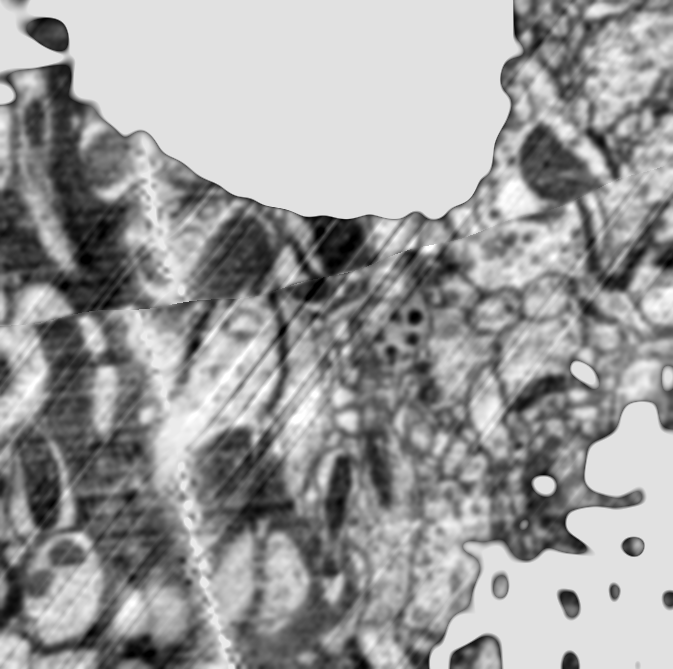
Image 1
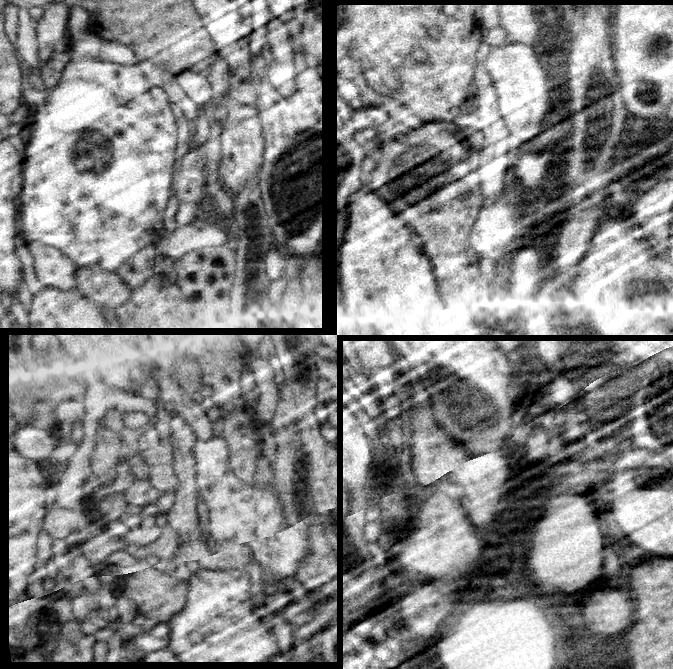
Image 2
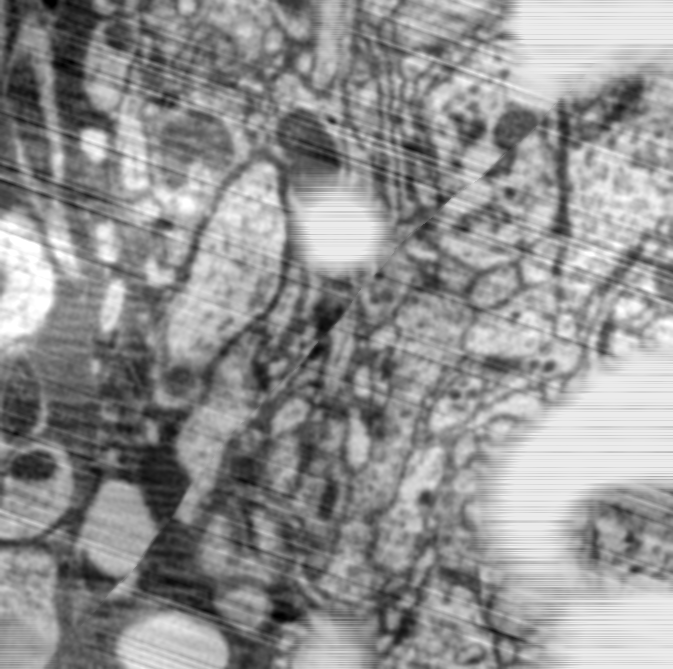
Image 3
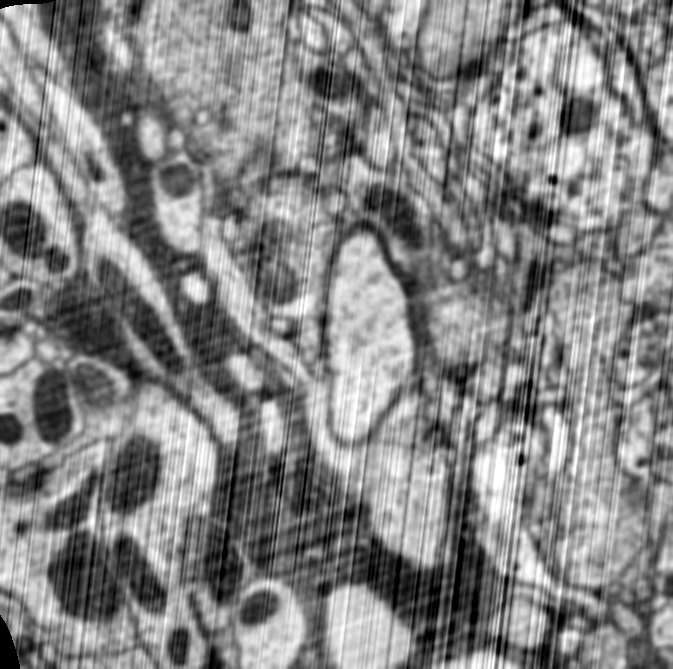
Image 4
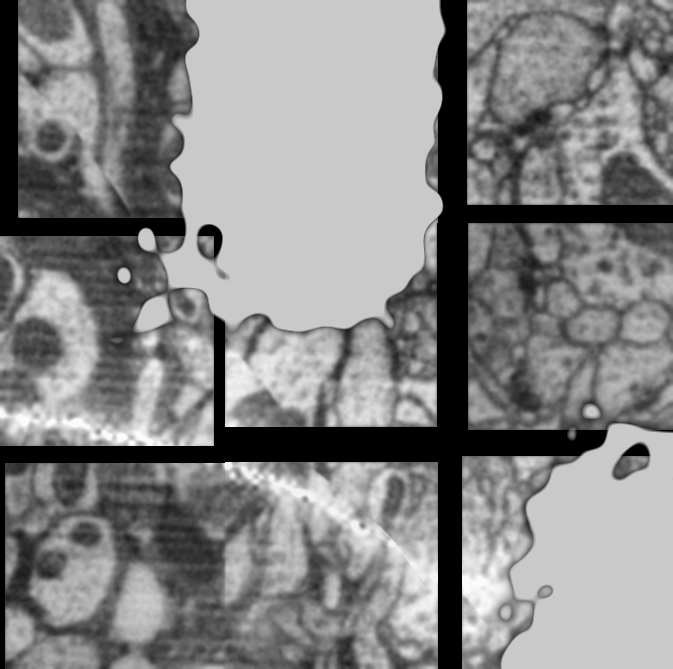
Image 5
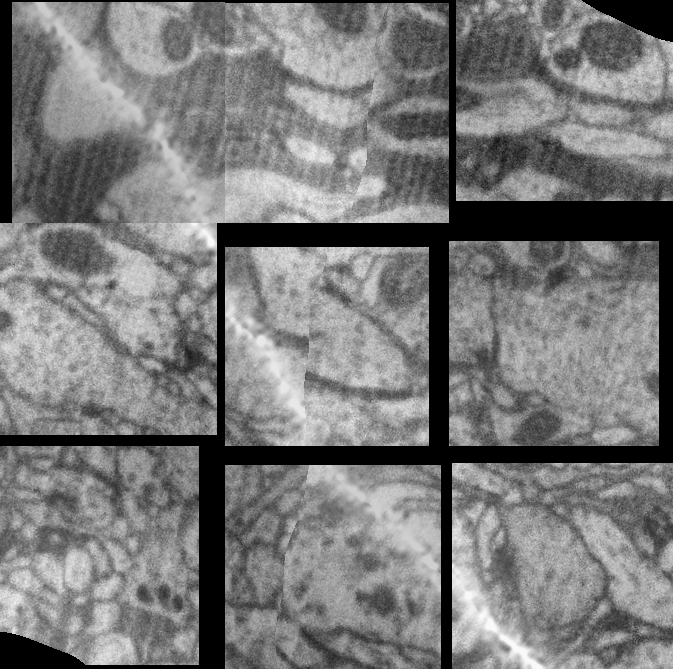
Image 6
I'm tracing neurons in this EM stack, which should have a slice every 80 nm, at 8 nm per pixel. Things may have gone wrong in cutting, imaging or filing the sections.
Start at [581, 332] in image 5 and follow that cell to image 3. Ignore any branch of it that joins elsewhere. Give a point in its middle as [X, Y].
[487, 290]

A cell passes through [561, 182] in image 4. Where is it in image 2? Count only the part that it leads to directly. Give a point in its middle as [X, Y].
[100, 169]

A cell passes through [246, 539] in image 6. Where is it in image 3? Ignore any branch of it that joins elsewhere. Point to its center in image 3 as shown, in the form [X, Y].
[455, 278]

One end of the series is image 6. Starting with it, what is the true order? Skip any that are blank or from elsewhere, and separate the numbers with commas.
6, 4, 3, 2, 1, 5

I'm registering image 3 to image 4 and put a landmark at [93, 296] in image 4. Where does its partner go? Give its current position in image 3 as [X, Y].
[0, 115]

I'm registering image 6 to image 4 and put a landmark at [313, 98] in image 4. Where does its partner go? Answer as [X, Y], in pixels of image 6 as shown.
[545, 401]

